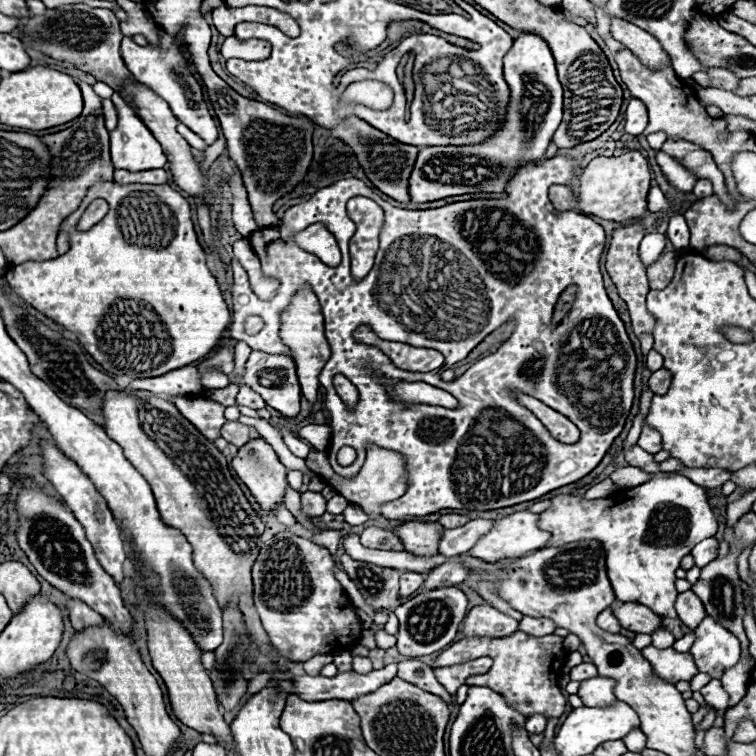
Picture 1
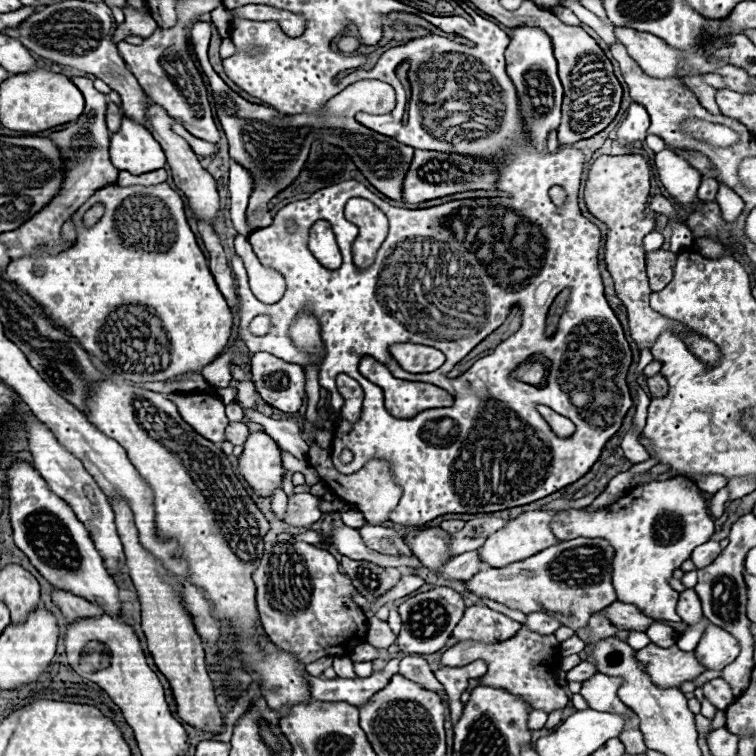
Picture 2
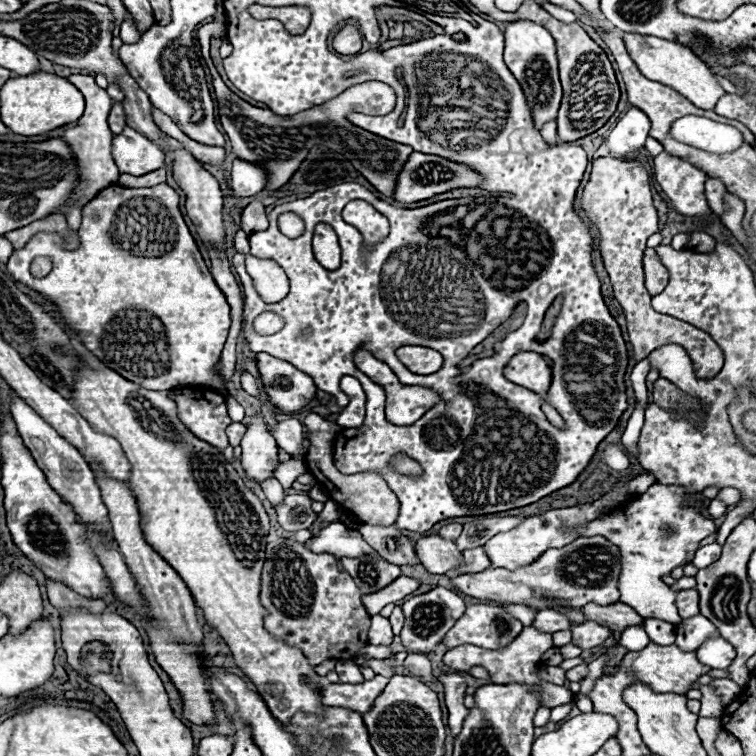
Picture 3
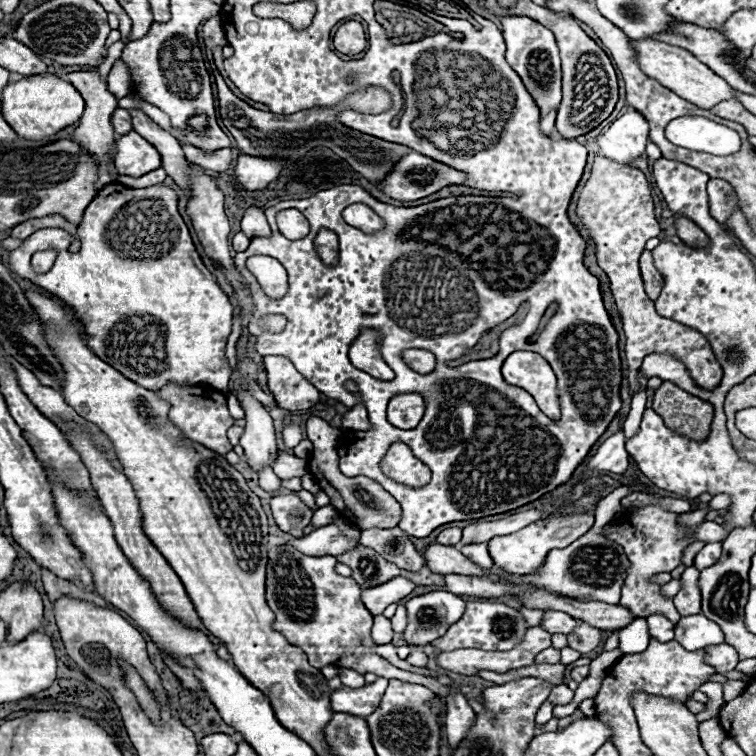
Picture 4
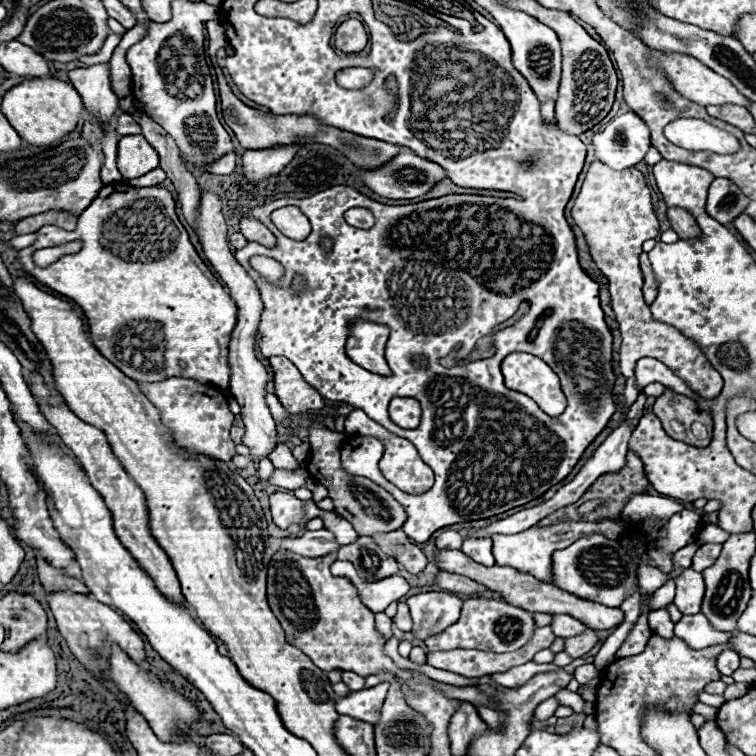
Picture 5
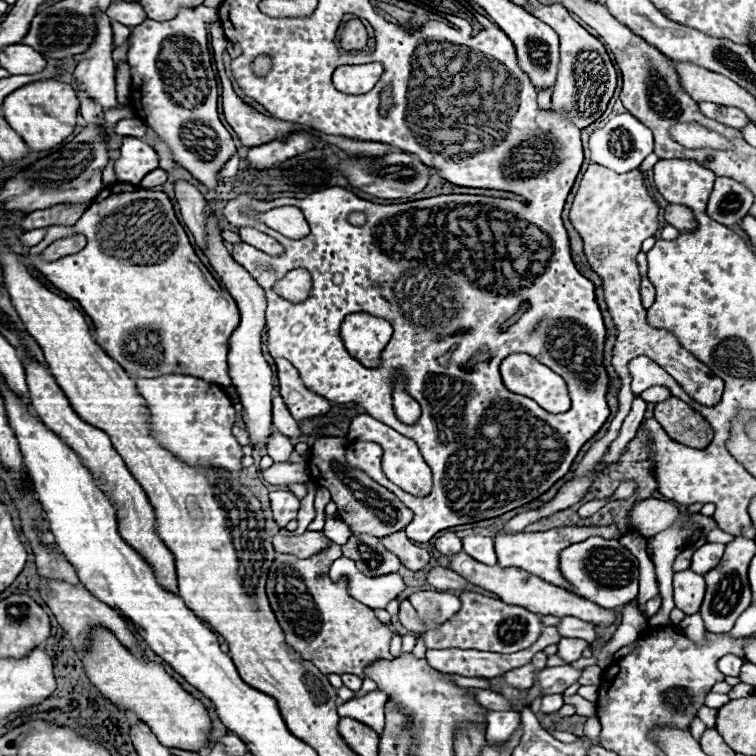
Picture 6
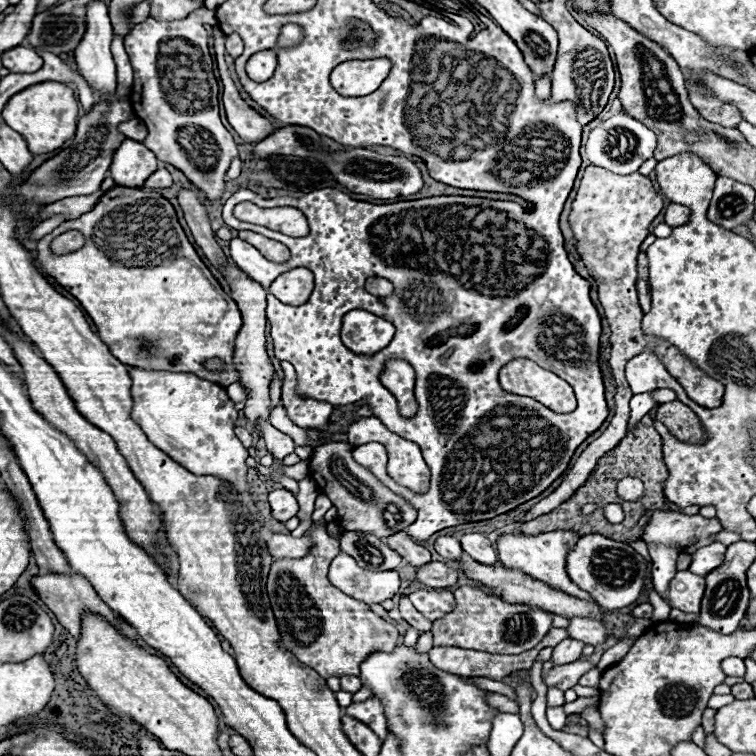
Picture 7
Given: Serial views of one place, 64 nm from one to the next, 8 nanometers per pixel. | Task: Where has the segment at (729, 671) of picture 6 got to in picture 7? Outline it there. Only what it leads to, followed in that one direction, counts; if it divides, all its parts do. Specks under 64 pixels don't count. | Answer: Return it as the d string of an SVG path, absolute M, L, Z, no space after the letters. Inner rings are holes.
M730 656L726 660L722 660L722 670L726 672L726 676L744 676L746 674L746 666L742 658Z

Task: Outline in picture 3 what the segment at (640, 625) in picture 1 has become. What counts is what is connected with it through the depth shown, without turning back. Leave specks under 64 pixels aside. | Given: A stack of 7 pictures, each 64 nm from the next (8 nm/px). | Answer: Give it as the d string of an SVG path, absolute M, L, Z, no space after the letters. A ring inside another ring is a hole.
M616 602L616 604L586 604L582 608L586 620L594 620L598 624L606 624L606 628L614 630L614 632L622 632L624 628L628 626L636 626L636 624L642 624L644 618L638 616L630 606L622 604L622 602Z

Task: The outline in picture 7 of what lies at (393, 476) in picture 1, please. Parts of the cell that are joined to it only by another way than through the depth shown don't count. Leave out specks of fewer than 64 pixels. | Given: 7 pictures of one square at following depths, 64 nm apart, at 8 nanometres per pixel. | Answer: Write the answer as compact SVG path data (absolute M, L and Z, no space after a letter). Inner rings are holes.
M330 442L314 448L310 458L310 476L316 480L318 488L326 492L332 506L336 506L340 526L344 530L372 532L378 538L388 538L406 530L416 520L416 510L410 508L410 504L402 500L402 496L390 492L390 488L386 488L384 484L378 484L372 472L366 472L366 468L362 468L360 464L354 464L350 452L350 444ZM358 486L366 486L370 494L364 494Z

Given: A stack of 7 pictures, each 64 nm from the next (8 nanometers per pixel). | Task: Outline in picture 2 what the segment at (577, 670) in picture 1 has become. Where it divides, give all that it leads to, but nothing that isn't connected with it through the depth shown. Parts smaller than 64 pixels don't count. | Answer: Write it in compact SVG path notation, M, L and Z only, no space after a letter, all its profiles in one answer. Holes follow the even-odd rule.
M580 662L578 666L574 666L568 674L566 674L566 680L568 682L584 682L588 678L592 678L596 674L596 666L590 664L590 662Z

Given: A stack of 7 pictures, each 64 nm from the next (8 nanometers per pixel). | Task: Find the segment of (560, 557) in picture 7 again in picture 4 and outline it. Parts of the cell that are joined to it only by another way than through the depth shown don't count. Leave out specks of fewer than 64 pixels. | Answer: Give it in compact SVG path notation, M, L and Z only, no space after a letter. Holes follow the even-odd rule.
M592 512L538 520L538 522L514 532L514 534L494 536L488 542L488 550L490 550L490 556L494 560L494 566L506 568L510 574L536 574L542 568L550 550L566 548L568 544L578 540L582 534L586 534L592 526L594 526L594 514Z

